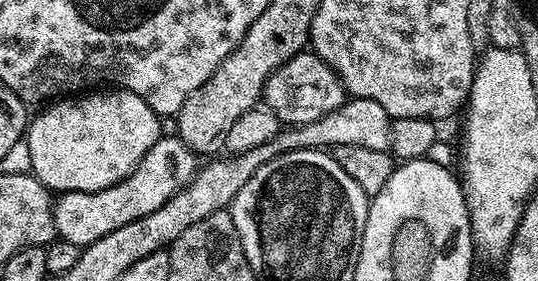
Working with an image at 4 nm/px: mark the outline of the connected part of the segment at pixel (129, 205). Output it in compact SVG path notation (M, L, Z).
M160 135L159 140L141 158L139 165L128 174L121 182L109 186L105 190L96 192L65 192L54 201L55 205L55 230L65 242L71 242L80 246L86 246L97 242L97 238L105 238L113 230L125 226L125 222L133 222L137 218L145 218L145 214L153 214L173 198L175 192L180 192L190 180L194 180L197 169L200 167L200 157L185 142L180 140L178 135Z

